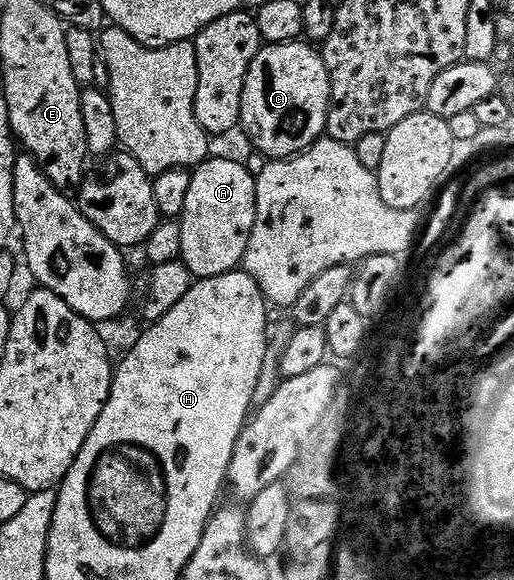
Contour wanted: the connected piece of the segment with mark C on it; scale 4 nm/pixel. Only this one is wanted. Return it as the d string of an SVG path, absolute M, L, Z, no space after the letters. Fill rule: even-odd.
M310 42L260 47L241 93L239 121L251 143L268 160L292 159L324 138L331 108L331 82L322 54ZM315 50L315 51L314 51Z

